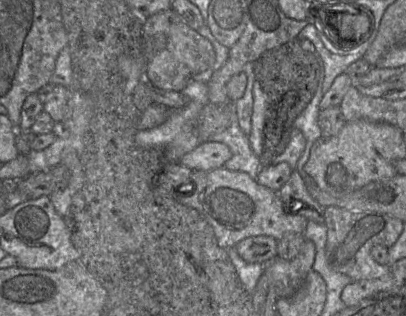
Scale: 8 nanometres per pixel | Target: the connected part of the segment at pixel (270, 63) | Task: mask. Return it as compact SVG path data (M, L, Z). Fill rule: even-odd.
M295 39L278 48L265 52L253 62L256 81L268 98L264 125L265 149L287 147L293 123L313 98L319 80L323 87L324 68L322 60L312 43L307 39Z

